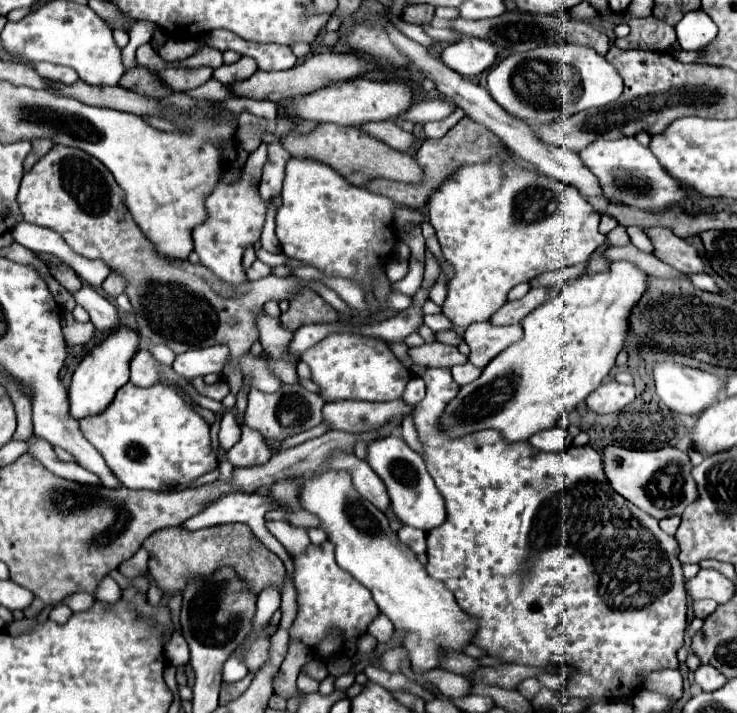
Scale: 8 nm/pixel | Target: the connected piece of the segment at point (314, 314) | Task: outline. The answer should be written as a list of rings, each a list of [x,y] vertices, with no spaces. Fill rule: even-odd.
[[[303,290],[295,298],[289,300],[289,310],[279,316],[281,326],[295,332],[305,324],[321,324],[321,322],[335,322],[337,312],[317,294]]]

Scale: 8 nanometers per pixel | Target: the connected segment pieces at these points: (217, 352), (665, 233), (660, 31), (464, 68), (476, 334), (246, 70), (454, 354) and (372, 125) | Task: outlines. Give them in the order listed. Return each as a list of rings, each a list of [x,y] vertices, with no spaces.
[[[223,344],[211,346],[211,348],[195,348],[195,350],[187,350],[175,356],[173,368],[189,380],[197,376],[203,378],[207,374],[221,372],[227,358],[229,358],[229,348]]]
[[[645,226],[643,232],[651,238],[655,256],[665,264],[673,266],[679,272],[705,272],[703,260],[697,256],[697,250],[683,238],[677,238],[669,228]]]
[[[655,16],[647,18],[633,18],[627,22],[631,26],[631,34],[625,38],[615,40],[615,44],[623,50],[653,50],[653,52],[667,52],[677,37],[675,28],[667,22],[659,22]]]
[[[463,38],[447,46],[441,54],[441,60],[461,76],[475,76],[487,70],[495,62],[495,56],[495,46],[487,40]]]
[[[489,322],[471,324],[465,332],[465,342],[469,344],[469,362],[477,368],[485,368],[499,352],[503,352],[513,342],[521,340],[521,324],[513,326],[491,326]]]
[[[241,56],[235,64],[229,64],[229,66],[221,66],[213,72],[213,78],[219,80],[221,84],[231,84],[235,80],[227,80],[227,78],[237,78],[237,80],[245,80],[249,78],[251,74],[257,72],[257,62],[253,58],[247,58],[247,56]]]
[[[427,342],[419,348],[409,348],[409,356],[413,360],[413,364],[421,364],[421,366],[457,366],[457,364],[465,364],[467,356],[461,354],[455,346],[447,346],[441,342]]]
[[[389,120],[387,122],[367,122],[361,126],[361,130],[365,130],[371,136],[377,136],[385,144],[389,144],[391,148],[401,150],[401,152],[411,152],[415,146],[413,134],[401,130],[397,124],[393,124]]]

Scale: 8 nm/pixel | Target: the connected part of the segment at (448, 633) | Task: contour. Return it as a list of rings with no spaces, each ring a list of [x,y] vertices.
[[[325,470],[305,478],[299,504],[321,520],[329,542],[335,546],[337,564],[373,594],[379,610],[389,616],[395,628],[407,630],[405,648],[411,656],[411,668],[435,668],[439,666],[439,648],[457,646],[457,652],[461,652],[471,642],[477,620],[461,612],[453,594],[433,580],[415,554],[399,542],[397,534],[389,528],[387,516],[357,492],[349,472]]]

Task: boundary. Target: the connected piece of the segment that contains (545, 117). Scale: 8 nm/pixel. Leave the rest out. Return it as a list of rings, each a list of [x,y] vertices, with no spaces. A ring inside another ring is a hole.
[[[541,44],[527,52],[515,52],[491,68],[487,90],[493,100],[513,116],[551,122],[617,100],[623,92],[623,80],[617,76],[617,68],[589,46]]]

